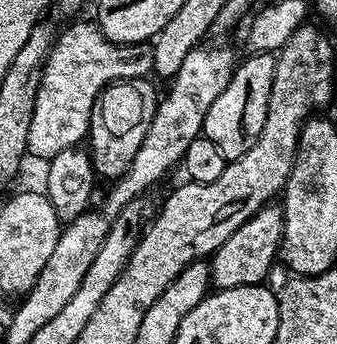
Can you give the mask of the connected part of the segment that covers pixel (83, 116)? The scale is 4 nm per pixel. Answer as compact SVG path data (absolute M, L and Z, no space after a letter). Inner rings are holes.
M89 19L89 21L77 21L74 20L72 23L74 25L69 25L66 29L62 28L60 32L57 34L57 40L53 42L53 49L47 55L47 59L45 60L45 66L43 67L43 75L41 76L41 82L39 83L39 95L35 95L35 115L31 115L31 132L27 134L27 147L29 148L28 156L30 158L33 157L42 157L42 159L48 159L50 157L54 157L55 155L59 155L59 151L67 151L67 147L71 147L72 145L81 145L82 142L86 140L89 136L89 120L91 119L91 115L93 114L93 104L97 102L97 97L100 95L103 90L105 90L106 85L112 85L114 81L127 81L131 77L144 77L148 78L150 74L153 73L153 47L152 44L142 43L139 45L116 45L115 43L111 43L105 36L103 35L103 31L97 26L96 20Z

